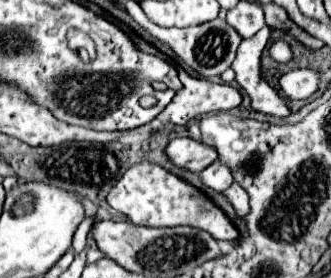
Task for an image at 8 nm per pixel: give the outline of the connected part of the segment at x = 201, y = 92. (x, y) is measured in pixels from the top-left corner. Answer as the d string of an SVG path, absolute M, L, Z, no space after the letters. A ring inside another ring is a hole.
M177 68L183 88L171 104L157 116L157 128L165 124L187 124L195 116L233 110L241 104L241 94L229 84L213 84L203 78L191 78L183 68Z

